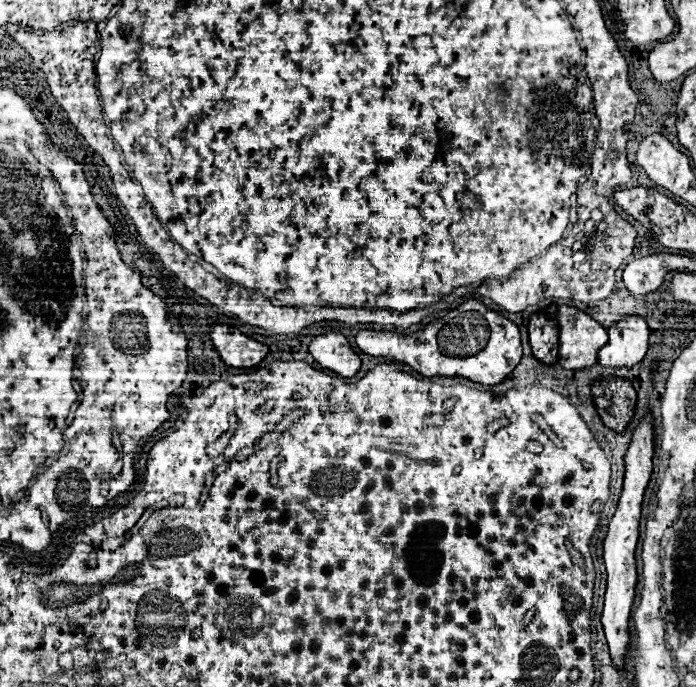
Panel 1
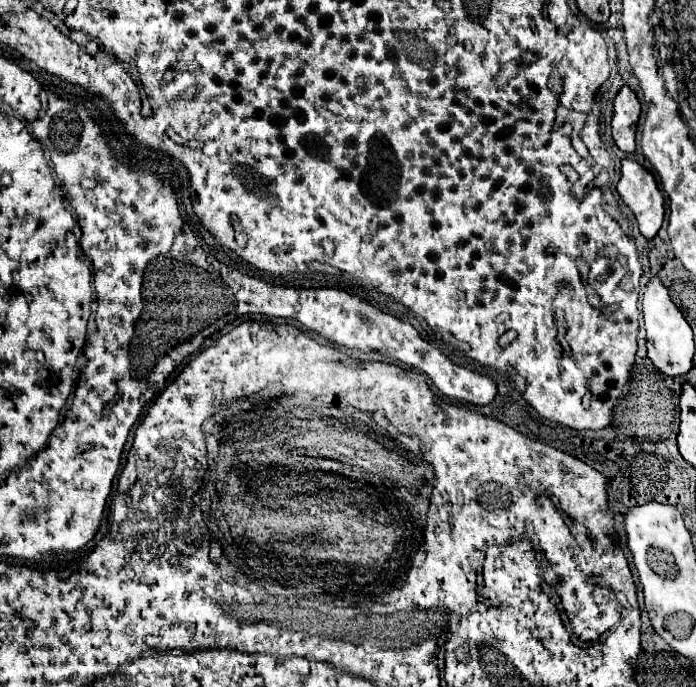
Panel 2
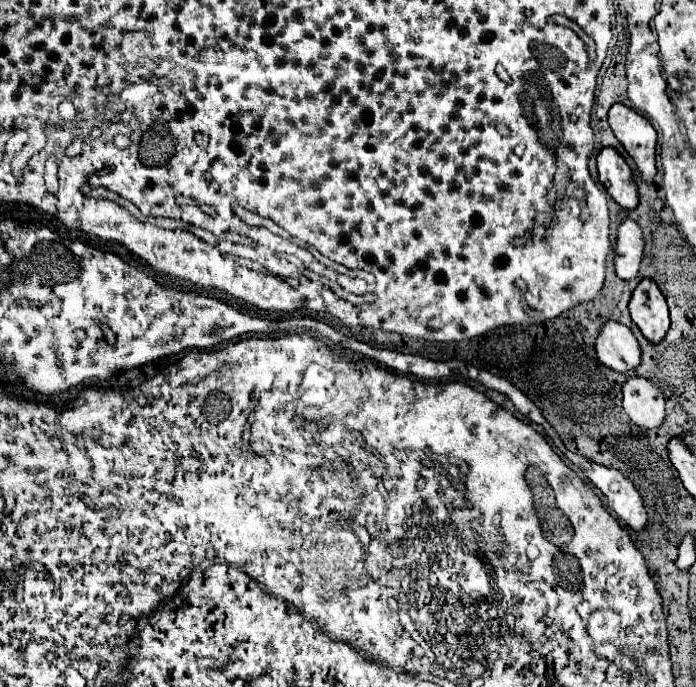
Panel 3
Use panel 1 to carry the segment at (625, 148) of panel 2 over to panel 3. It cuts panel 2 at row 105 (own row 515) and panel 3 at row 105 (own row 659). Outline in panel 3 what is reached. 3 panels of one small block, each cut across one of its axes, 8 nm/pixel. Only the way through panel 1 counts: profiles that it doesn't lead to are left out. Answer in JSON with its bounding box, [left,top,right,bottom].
[608,104,656,184]

